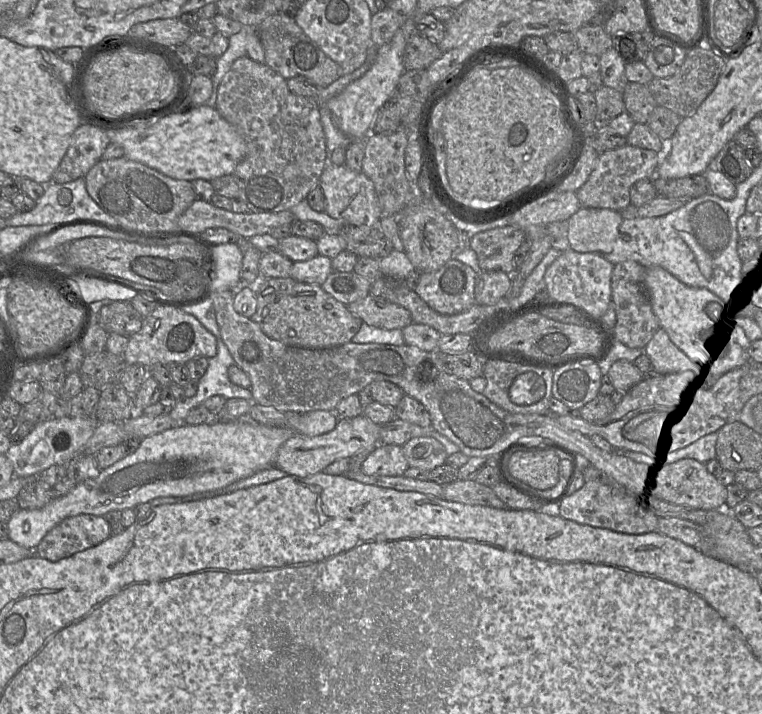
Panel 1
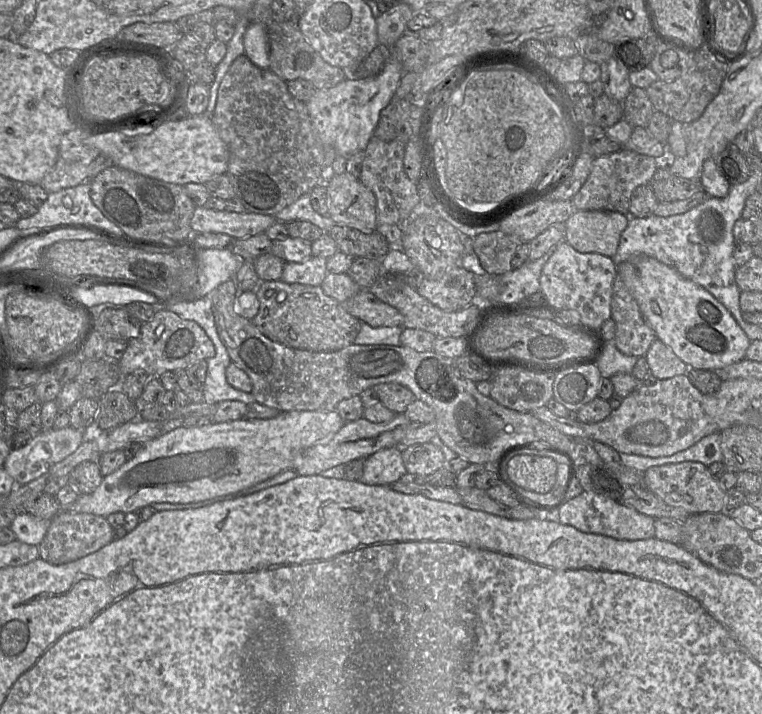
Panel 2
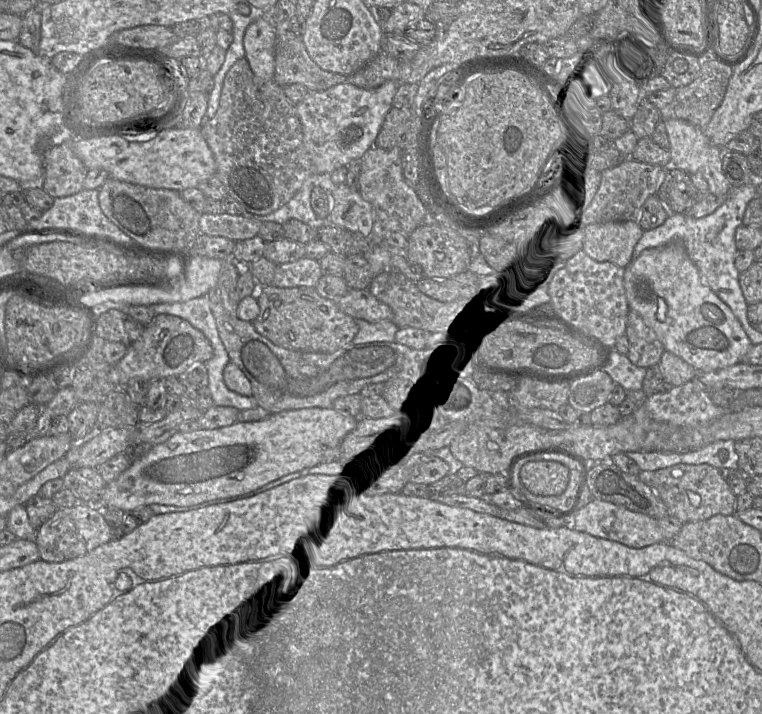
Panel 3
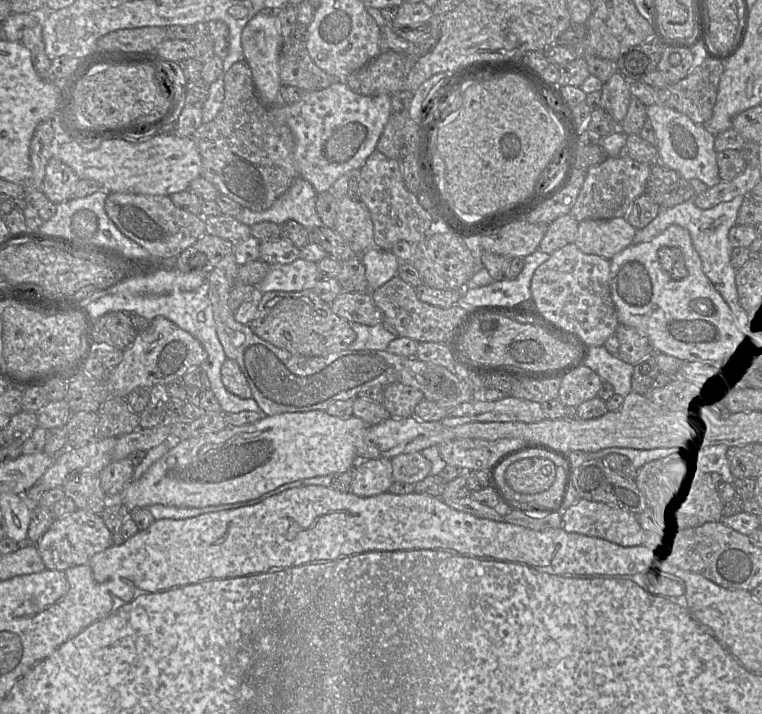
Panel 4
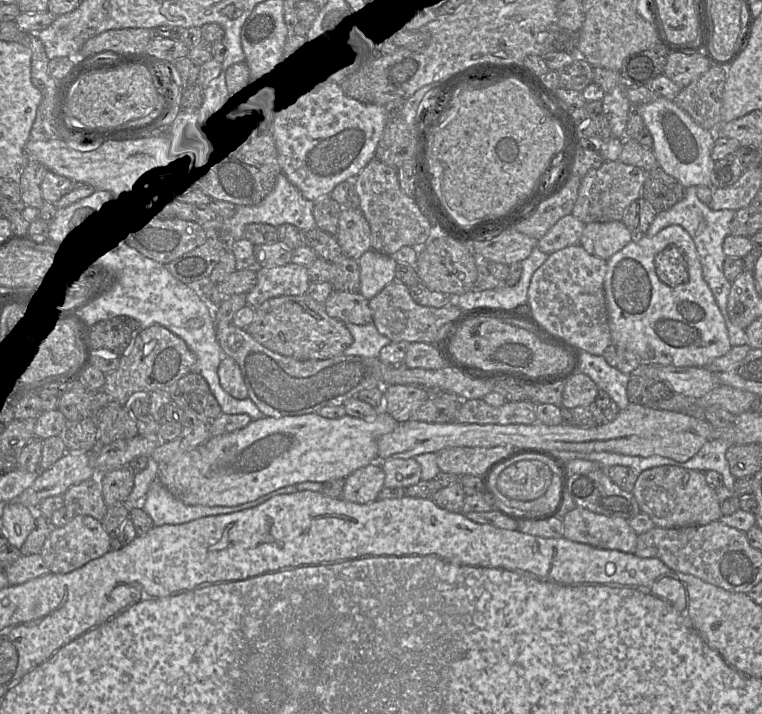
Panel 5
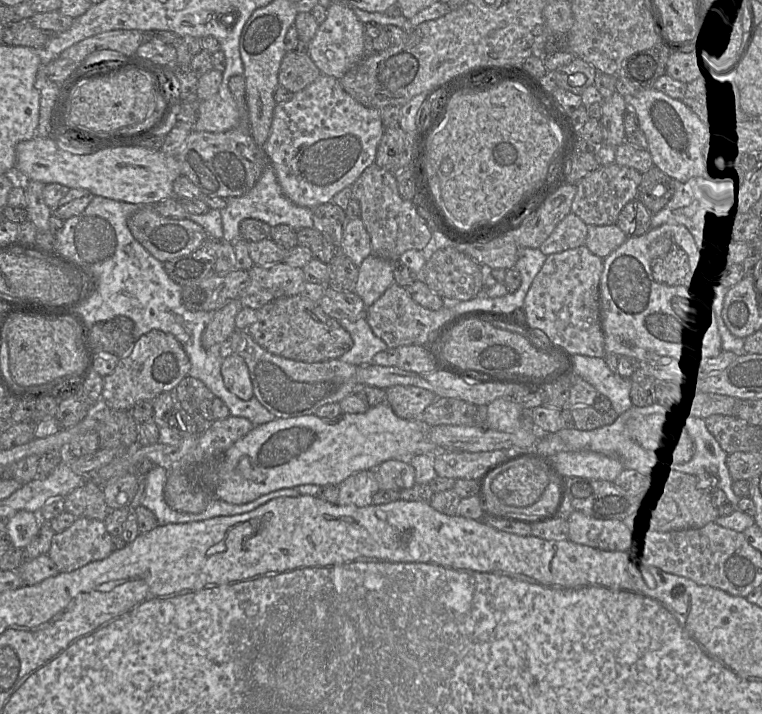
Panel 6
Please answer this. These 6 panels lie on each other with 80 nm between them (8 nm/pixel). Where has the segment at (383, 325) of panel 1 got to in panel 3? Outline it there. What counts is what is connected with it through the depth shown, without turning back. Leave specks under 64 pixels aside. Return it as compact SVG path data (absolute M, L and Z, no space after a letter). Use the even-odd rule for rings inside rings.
M368 289L349 290L337 301L337 305L341 311L354 319L369 323L393 322L394 314L390 307L375 298Z

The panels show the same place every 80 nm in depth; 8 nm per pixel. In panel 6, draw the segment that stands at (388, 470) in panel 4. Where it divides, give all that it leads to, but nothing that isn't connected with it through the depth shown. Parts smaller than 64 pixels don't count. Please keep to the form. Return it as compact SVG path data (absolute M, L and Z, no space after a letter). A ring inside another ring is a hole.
M375 470L355 473L339 485L338 503L341 506L365 507L372 505L373 496L379 491Z

